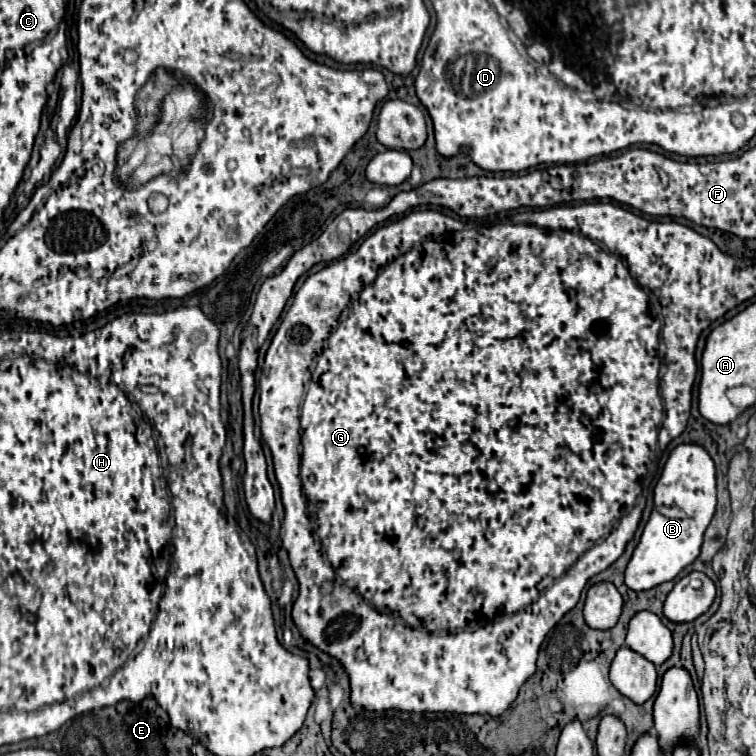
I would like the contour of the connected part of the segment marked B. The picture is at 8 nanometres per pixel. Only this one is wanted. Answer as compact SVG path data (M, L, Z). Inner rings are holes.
M678 445L664 465L654 491L654 511L626 567L626 587L648 591L672 581L700 553L702 537L716 511L716 467L700 445Z

